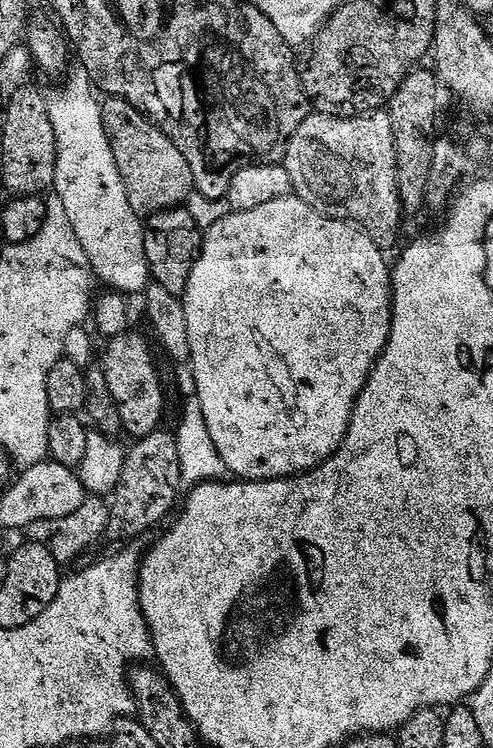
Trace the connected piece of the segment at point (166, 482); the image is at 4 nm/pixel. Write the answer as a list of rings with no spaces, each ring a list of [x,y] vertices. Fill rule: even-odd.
[[[157,430],[151,432],[148,436],[139,437],[135,441],[136,444],[131,449],[127,449],[125,458],[125,468],[122,470],[121,480],[117,484],[114,495],[110,500],[110,515],[108,518],[107,535],[113,536],[116,540],[126,540],[128,542],[131,536],[140,536],[143,532],[148,532],[172,507],[176,504],[176,495],[182,489],[182,481],[180,476],[180,466],[178,458],[178,446],[176,445],[176,437],[171,431]]]

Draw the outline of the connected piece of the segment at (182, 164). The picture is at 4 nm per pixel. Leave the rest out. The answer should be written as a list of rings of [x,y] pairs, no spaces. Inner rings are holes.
[[[106,102],[101,103],[100,113],[110,150],[114,150],[114,162],[117,163],[123,185],[126,186],[130,208],[136,216],[146,220],[155,213],[167,210],[169,202],[176,206],[187,205],[187,200],[194,196],[196,183],[190,162],[182,158],[182,150],[178,150],[176,143],[133,104],[116,107],[120,108],[110,108]]]

